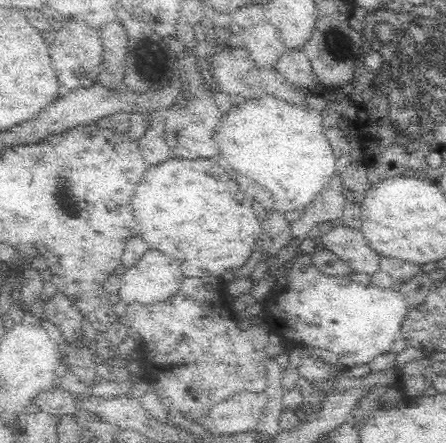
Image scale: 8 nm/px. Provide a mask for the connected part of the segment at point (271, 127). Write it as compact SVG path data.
M276 97L248 101L224 117L218 133L220 153L203 159L228 159L238 171L270 189L274 209L292 214L308 207L329 189L334 177L343 170L344 162L336 157L322 115L326 114L306 105L278 101Z

